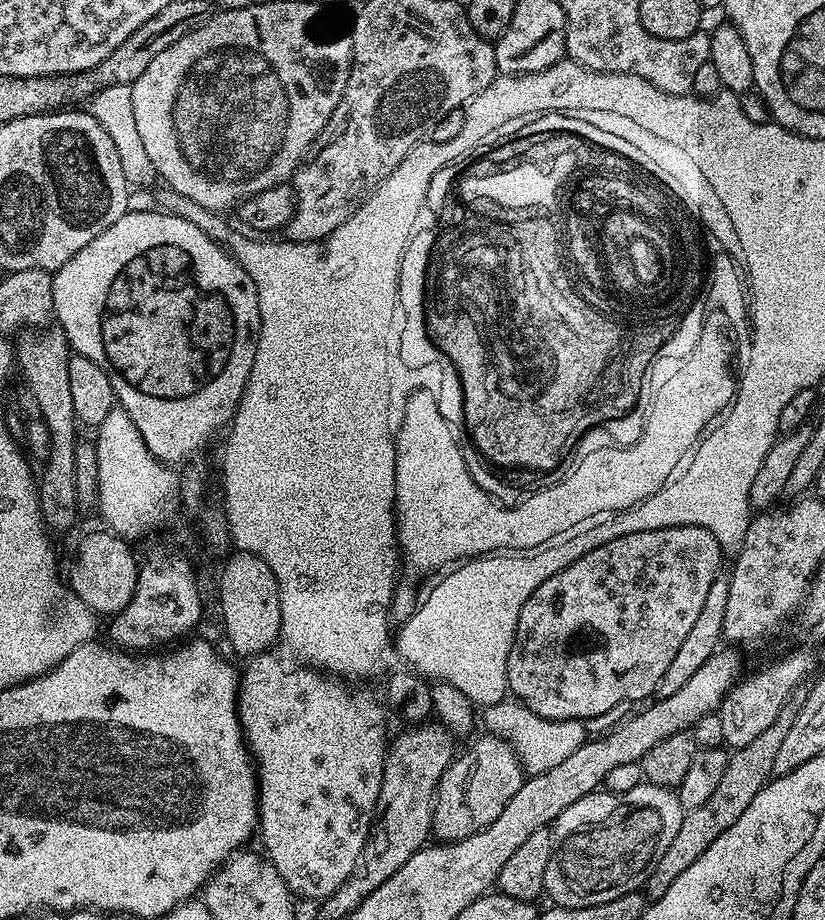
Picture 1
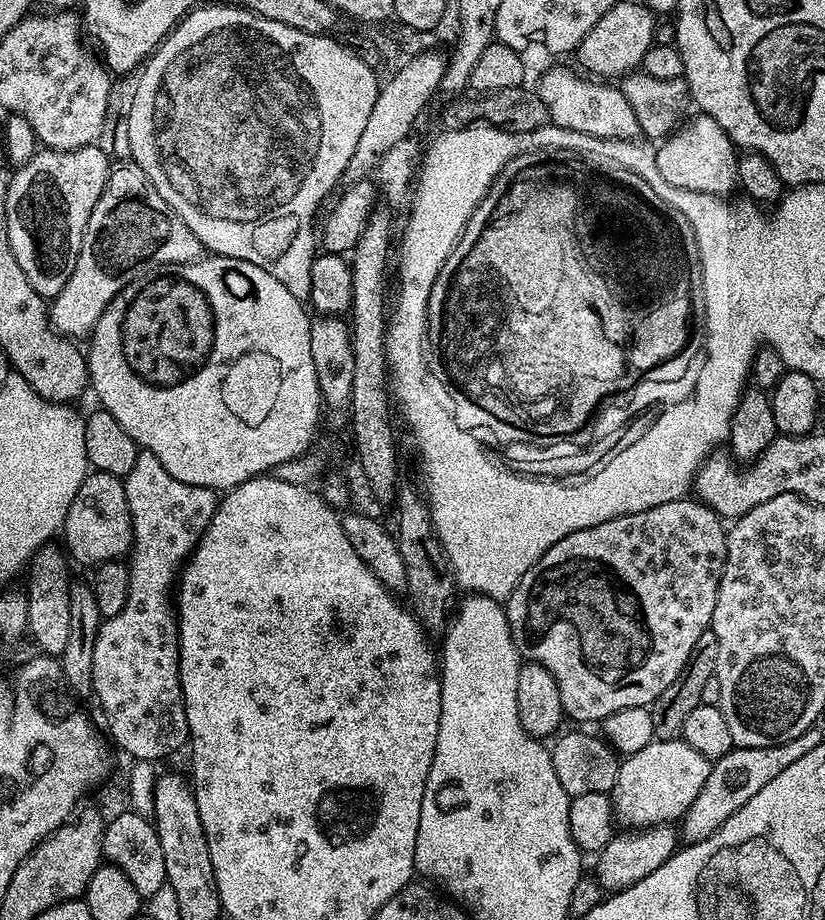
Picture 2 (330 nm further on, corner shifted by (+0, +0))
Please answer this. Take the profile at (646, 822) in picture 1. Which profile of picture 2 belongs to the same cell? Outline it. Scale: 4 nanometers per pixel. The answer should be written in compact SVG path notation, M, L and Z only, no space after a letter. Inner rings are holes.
M683 738L653 739L642 750L620 760L618 778L611 790L612 815L617 825L628 830L653 828L679 821L687 808L698 798L698 790L706 786L713 761L708 760Z

